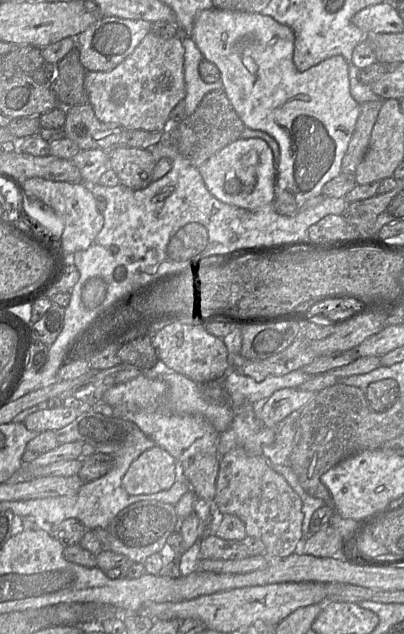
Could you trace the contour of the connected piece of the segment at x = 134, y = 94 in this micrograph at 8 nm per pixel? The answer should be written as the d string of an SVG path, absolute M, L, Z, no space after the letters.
M150 32L114 69L87 72L84 85L97 118L127 130L166 130L171 110L186 95L184 58L185 49L180 37L164 38Z

